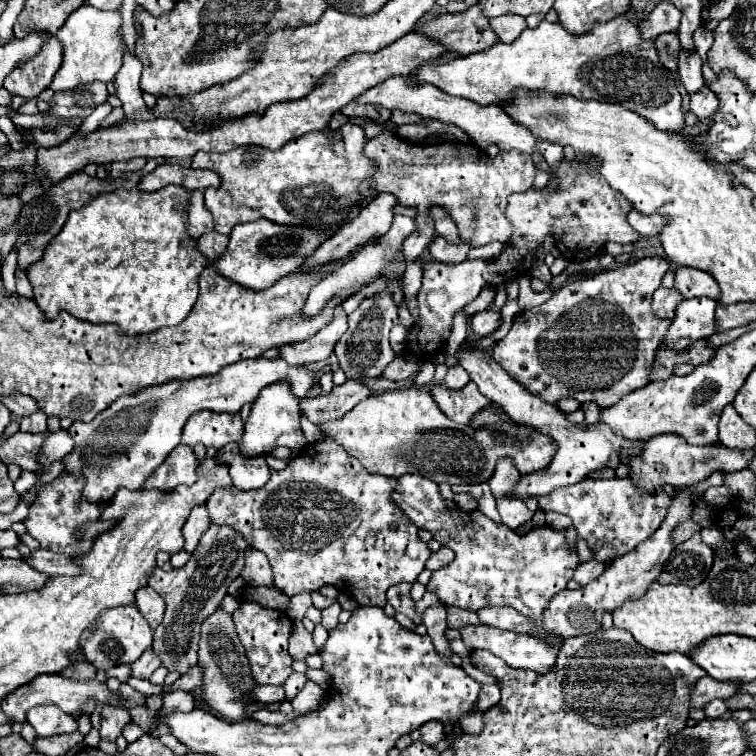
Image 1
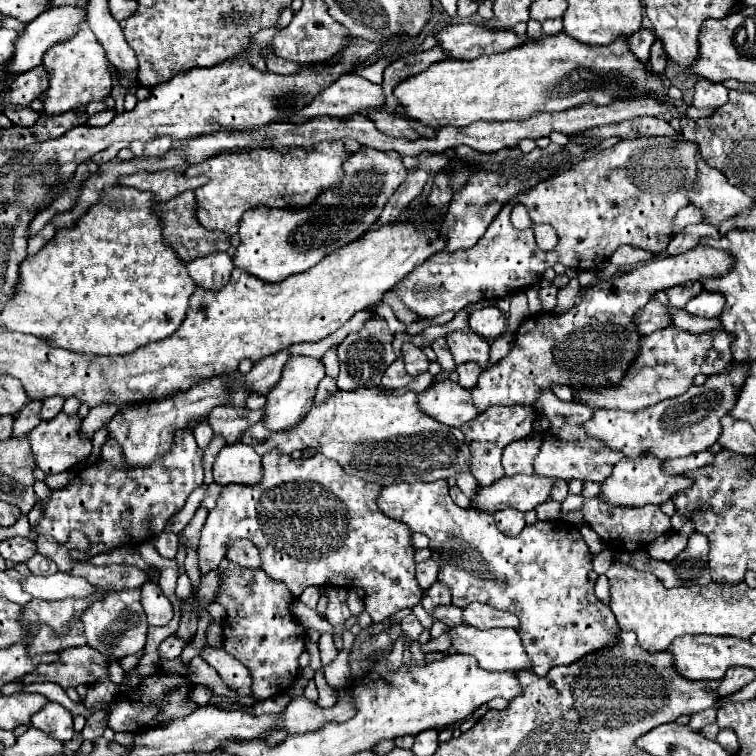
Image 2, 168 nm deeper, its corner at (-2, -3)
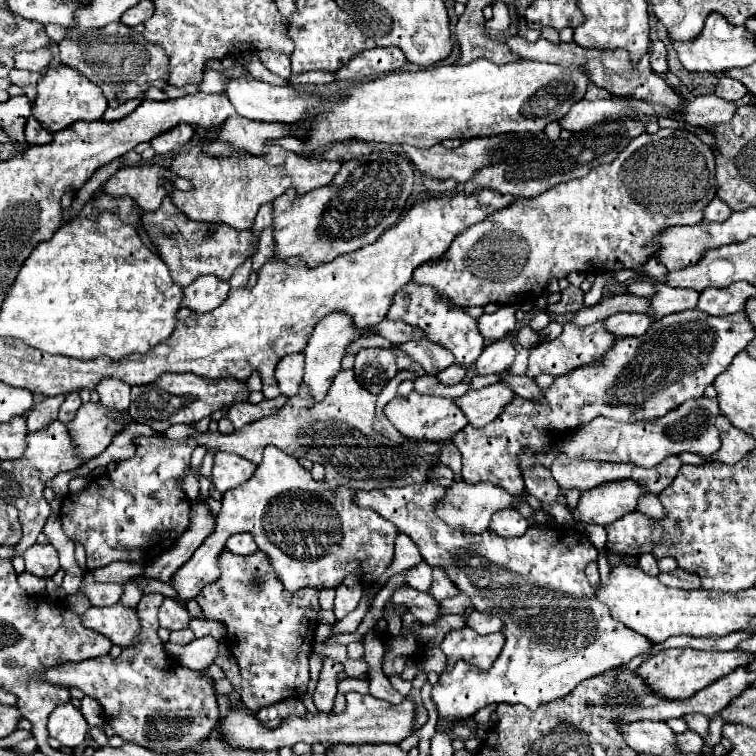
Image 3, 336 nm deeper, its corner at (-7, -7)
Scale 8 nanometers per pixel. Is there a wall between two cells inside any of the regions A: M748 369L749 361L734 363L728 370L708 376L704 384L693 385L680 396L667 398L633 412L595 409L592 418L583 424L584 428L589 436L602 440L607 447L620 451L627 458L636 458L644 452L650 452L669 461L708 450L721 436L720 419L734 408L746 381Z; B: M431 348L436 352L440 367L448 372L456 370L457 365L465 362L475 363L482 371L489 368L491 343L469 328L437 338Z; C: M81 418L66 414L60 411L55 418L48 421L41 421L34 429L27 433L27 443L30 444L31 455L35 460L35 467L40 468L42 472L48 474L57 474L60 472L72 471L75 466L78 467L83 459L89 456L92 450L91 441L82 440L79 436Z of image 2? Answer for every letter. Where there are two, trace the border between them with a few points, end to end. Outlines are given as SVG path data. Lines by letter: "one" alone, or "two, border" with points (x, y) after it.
A: one
B: two, border (445, 337), (451, 356), (457, 364)
C: one

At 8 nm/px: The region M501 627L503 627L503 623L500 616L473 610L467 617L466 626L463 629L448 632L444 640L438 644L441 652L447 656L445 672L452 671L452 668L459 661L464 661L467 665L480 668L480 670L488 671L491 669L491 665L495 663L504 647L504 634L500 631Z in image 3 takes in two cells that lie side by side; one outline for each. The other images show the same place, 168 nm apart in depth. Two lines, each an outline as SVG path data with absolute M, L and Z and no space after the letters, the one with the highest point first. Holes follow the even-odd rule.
M473 610L467 617L466 626L477 632L477 634L484 635L499 632L503 627L503 623L500 616Z
M465 626L448 632L438 647L447 656L445 672L452 671L459 661L488 671L504 647L504 634L499 631L481 635Z

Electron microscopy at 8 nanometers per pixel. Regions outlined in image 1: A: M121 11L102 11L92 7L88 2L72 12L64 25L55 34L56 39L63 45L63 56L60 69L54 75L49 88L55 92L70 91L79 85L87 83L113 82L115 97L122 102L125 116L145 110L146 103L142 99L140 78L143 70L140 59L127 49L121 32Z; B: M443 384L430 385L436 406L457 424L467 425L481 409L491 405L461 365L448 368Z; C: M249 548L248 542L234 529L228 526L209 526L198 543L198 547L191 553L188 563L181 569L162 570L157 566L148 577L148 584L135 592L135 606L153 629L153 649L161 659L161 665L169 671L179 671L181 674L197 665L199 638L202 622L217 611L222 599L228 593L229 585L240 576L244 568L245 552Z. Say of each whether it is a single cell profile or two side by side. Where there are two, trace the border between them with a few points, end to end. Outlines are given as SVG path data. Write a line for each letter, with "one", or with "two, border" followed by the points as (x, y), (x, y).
A: two, border (126, 47), (122, 52), (122, 64), (113, 81)
B: two, border (471, 380), (456, 389), (449, 388), (443, 384)
C: two, border (147, 586), (151, 586), (163, 598), (164, 603), (163, 617), (154, 630)

